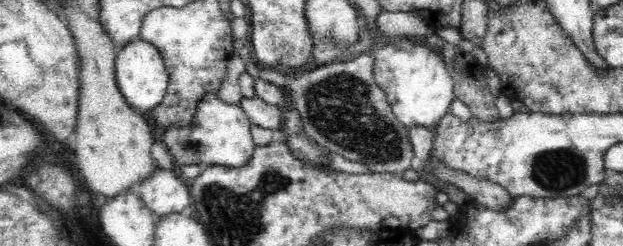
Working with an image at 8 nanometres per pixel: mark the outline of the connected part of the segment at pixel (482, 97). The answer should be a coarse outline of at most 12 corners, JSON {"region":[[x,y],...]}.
{"region":[[449,42],[437,50],[455,97],[480,121],[499,119],[485,67]]}

